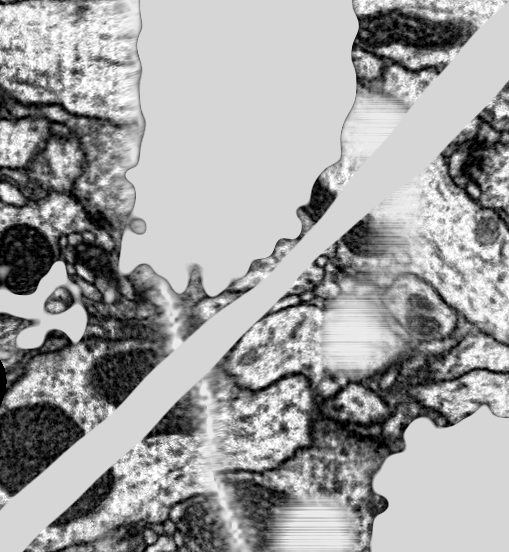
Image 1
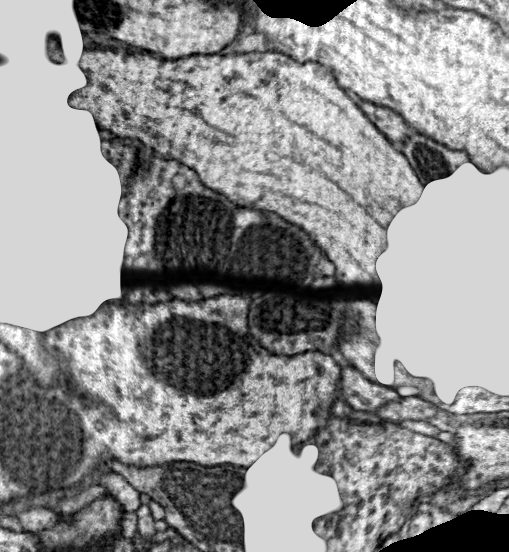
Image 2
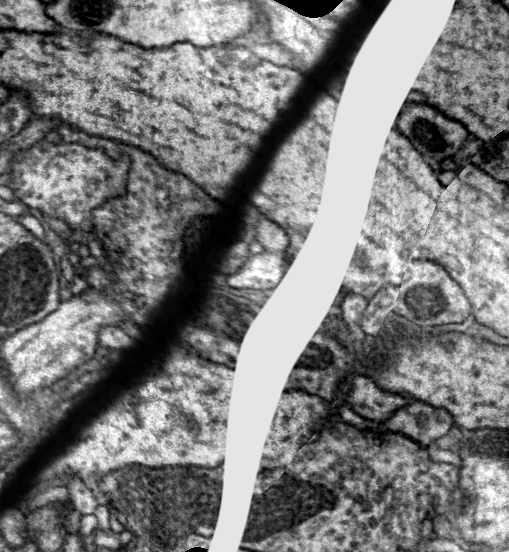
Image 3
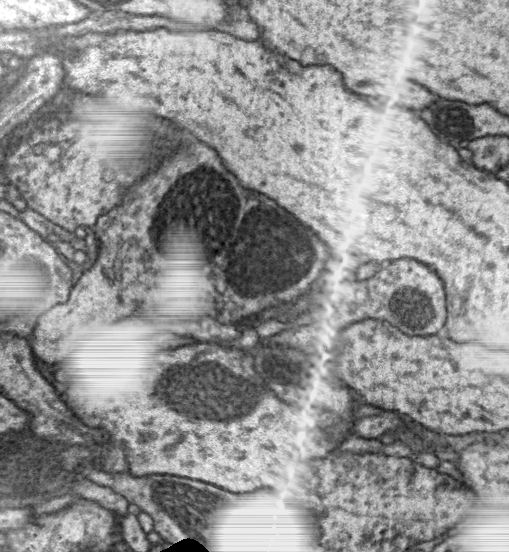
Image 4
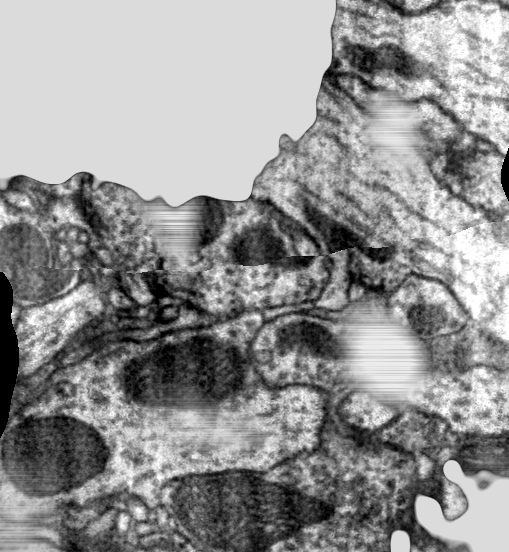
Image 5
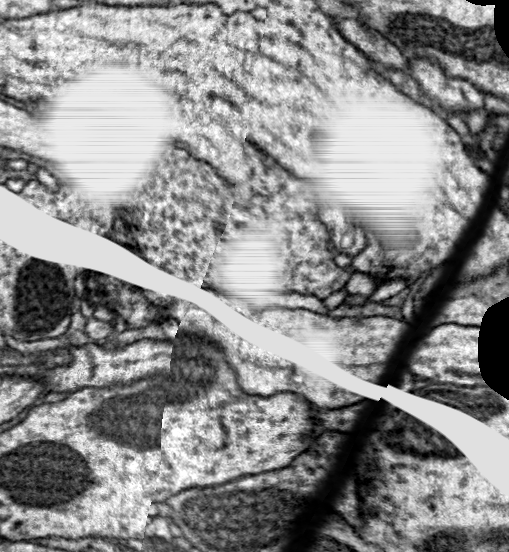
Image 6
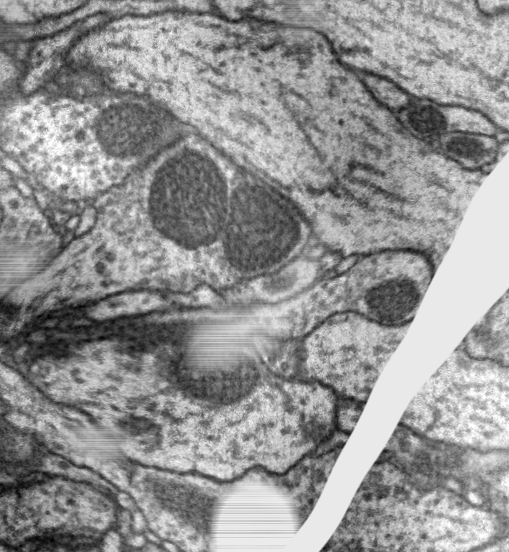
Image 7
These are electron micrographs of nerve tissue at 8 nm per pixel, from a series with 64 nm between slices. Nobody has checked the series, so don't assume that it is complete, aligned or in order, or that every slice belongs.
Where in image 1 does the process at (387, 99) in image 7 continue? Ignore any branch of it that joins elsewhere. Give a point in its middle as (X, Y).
(366, 65)

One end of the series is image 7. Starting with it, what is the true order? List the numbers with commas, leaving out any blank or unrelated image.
7, 4, 2, 3, 5, 1, 6

